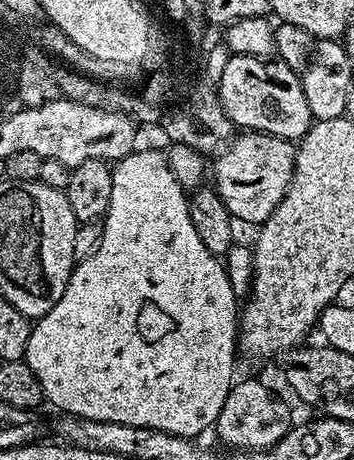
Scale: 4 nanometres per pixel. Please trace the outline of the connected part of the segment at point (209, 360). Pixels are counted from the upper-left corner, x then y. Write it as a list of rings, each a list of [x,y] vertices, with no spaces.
[[[136,149],[131,154],[124,156],[112,167],[112,188],[110,189],[110,205],[108,213],[104,216],[102,222],[104,232],[102,233],[102,241],[98,245],[98,249],[94,249],[94,253],[90,253],[90,257],[79,260],[72,269],[72,276],[66,285],[66,289],[62,293],[62,297],[58,297],[58,301],[54,305],[54,309],[50,309],[50,313],[46,313],[42,318],[35,320],[30,333],[30,341],[26,345],[26,353],[24,354],[24,362],[30,365],[30,369],[34,369],[34,377],[38,377],[38,385],[42,385],[42,393],[45,400],[50,404],[53,403],[57,408],[57,412],[65,415],[76,415],[78,417],[86,417],[90,421],[114,421],[118,425],[134,425],[135,427],[145,427],[146,429],[158,429],[165,431],[171,435],[183,435],[185,437],[200,437],[204,430],[211,428],[215,424],[218,413],[222,413],[222,405],[226,401],[226,397],[230,393],[234,376],[232,370],[236,367],[236,355],[238,356],[238,303],[236,307],[236,291],[232,288],[232,279],[224,272],[224,267],[219,258],[210,253],[210,249],[206,249],[206,245],[202,245],[201,239],[198,238],[198,232],[194,229],[194,221],[190,221],[190,209],[188,208],[189,196],[186,194],[186,188],[180,184],[178,177],[174,177],[172,166],[168,164],[168,156],[163,150],[151,149],[141,151]]]

